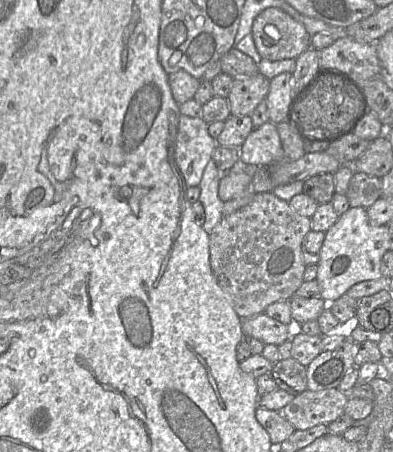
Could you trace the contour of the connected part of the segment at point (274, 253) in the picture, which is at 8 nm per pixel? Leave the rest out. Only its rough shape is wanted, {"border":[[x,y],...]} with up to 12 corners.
{"border":[[272,192],[223,215],[210,265],[242,320],[296,294],[311,218]]}

